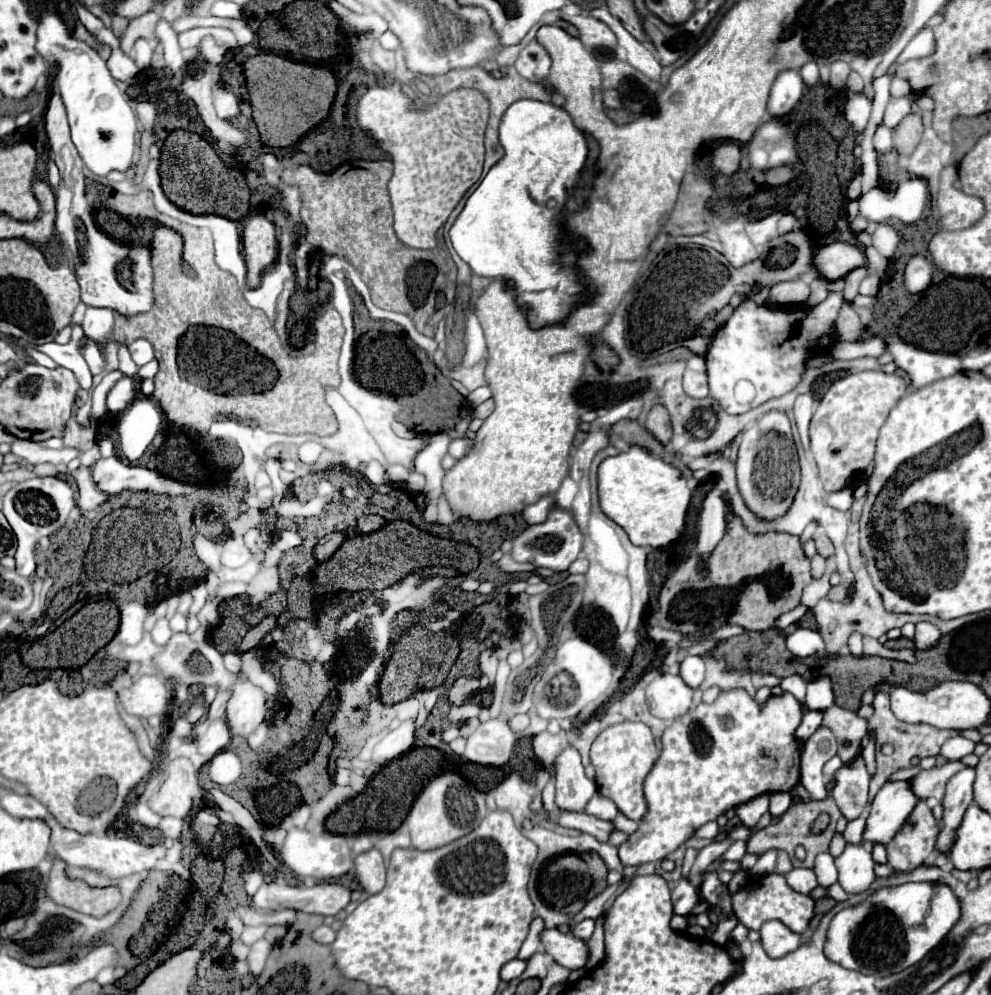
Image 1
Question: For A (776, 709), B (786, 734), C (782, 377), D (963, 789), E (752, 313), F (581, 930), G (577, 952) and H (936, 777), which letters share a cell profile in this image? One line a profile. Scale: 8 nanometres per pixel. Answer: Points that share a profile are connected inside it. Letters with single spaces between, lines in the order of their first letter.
A B
C E
D
F
G
H

